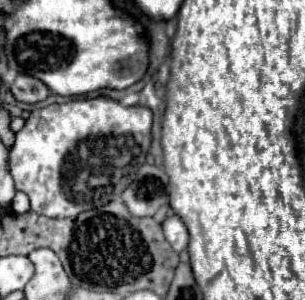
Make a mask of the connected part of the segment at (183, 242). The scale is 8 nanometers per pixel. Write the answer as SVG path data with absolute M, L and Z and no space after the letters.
M168 216L162 224L162 230L164 230L164 238L170 242L170 246L176 252L182 252L188 248L188 230L178 216Z

